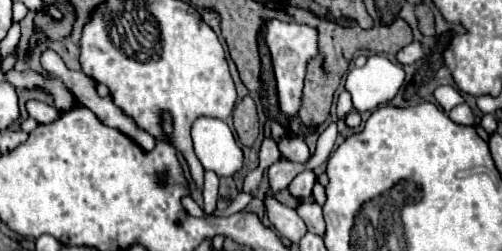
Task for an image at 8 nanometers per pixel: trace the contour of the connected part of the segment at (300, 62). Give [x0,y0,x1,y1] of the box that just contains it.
[266,19,318,117]

